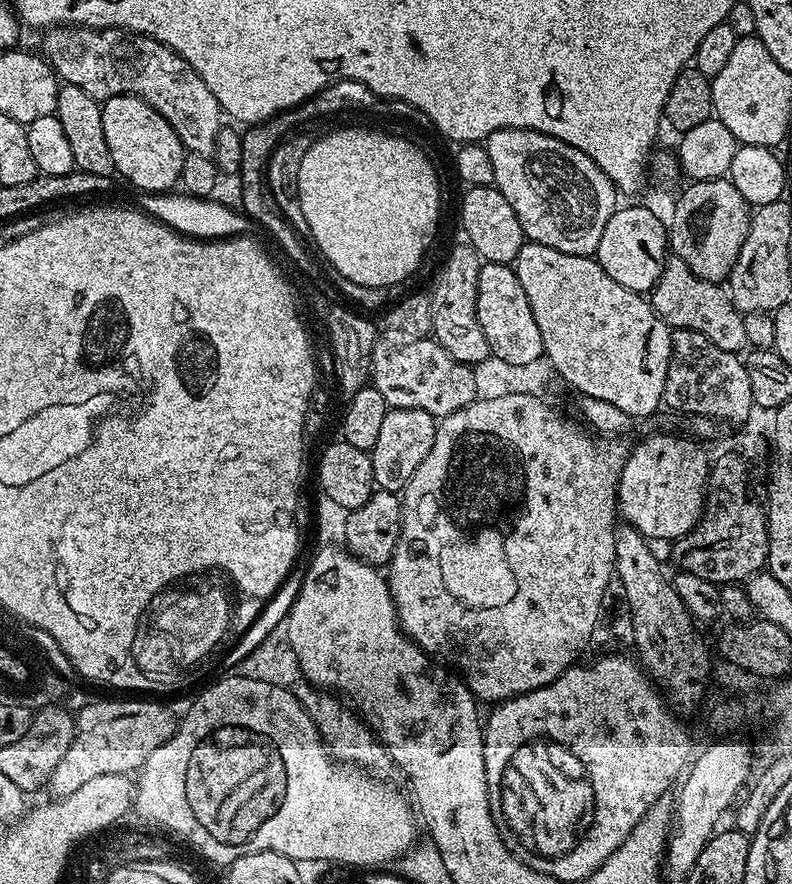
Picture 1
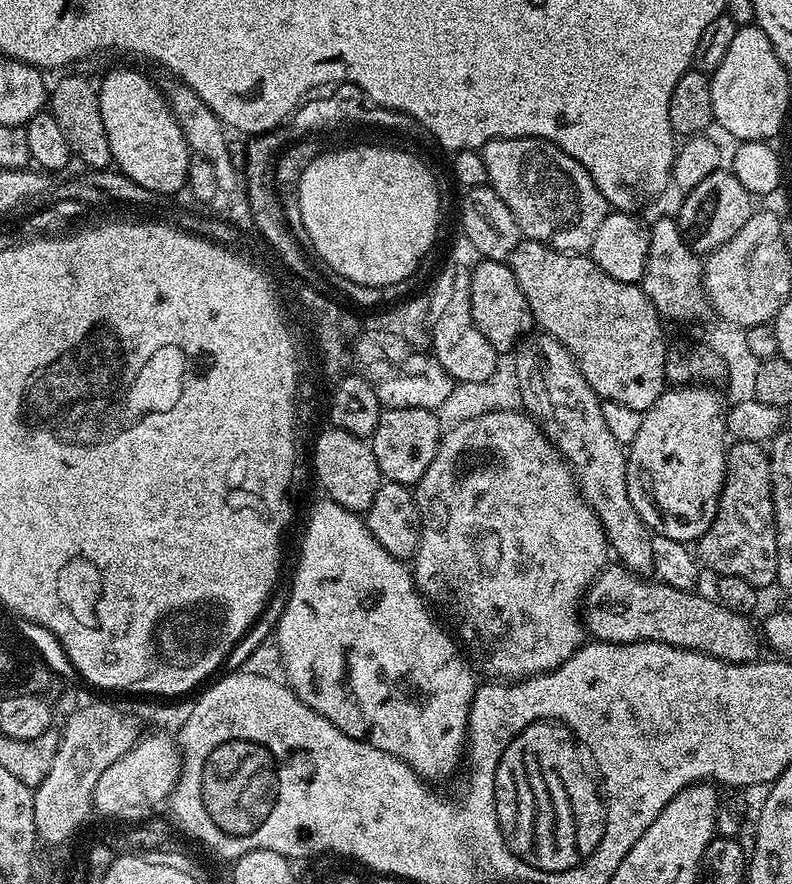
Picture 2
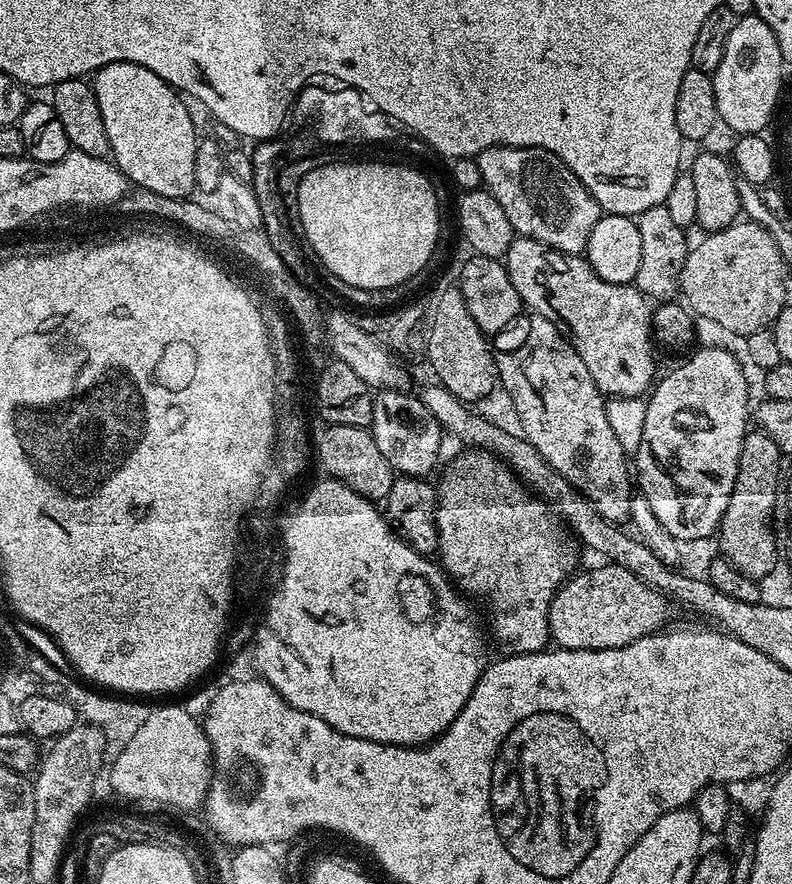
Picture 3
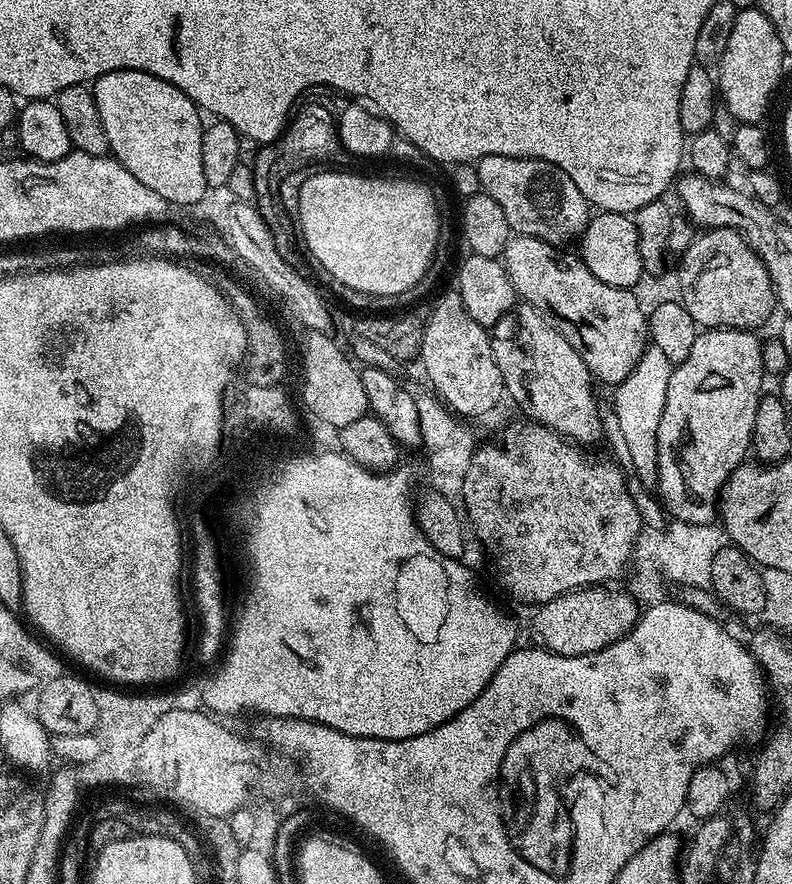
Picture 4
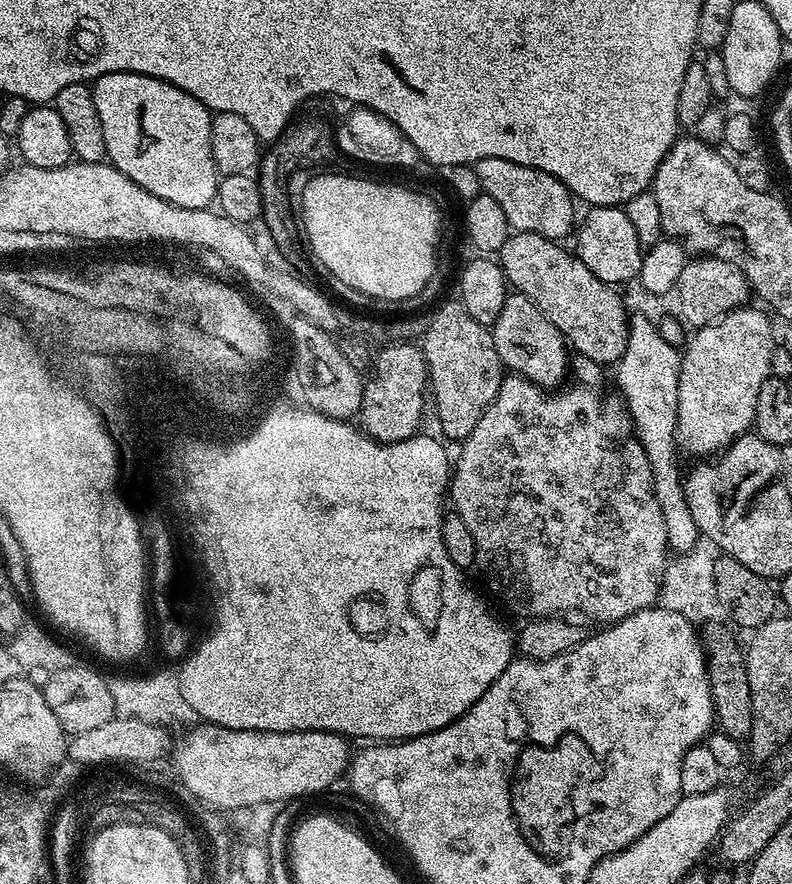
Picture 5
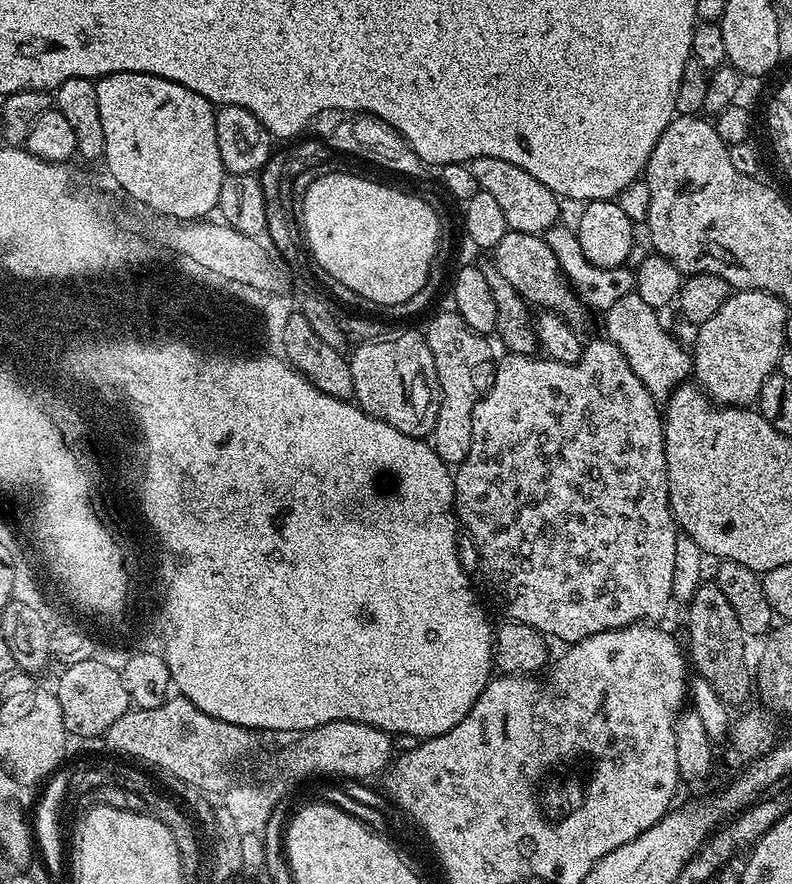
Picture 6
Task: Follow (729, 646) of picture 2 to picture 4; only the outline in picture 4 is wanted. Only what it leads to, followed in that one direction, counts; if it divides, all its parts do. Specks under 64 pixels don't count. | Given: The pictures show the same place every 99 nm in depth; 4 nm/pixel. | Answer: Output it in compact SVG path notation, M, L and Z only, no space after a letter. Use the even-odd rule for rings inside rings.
M616 586L575 588L550 602L539 605L532 616L532 640L537 648L545 648L556 656L594 654L615 640L620 640L636 625L642 611L631 591L619 592Z

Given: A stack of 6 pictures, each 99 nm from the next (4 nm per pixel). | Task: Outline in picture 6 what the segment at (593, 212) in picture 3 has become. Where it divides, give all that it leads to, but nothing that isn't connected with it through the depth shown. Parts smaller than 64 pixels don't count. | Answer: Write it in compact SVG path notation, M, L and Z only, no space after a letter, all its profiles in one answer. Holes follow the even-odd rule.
M478 158L471 161L470 167L480 190L498 201L511 231L544 234L549 228L556 227L561 219L561 201L545 184L538 182L538 178L533 178L531 174L526 174L526 170L510 162L502 162L502 158Z

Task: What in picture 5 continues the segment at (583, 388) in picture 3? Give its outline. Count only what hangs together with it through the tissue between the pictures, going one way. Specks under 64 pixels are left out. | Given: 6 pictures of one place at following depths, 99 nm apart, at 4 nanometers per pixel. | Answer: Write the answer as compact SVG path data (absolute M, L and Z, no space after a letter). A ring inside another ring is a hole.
M510 292L498 318L491 325L494 348L505 369L526 377L546 390L559 387L569 371L570 354L564 336L525 295Z

